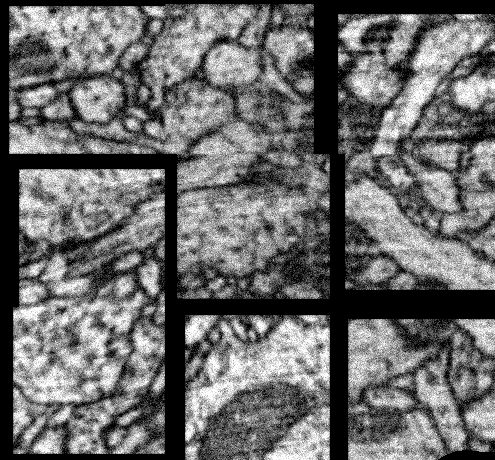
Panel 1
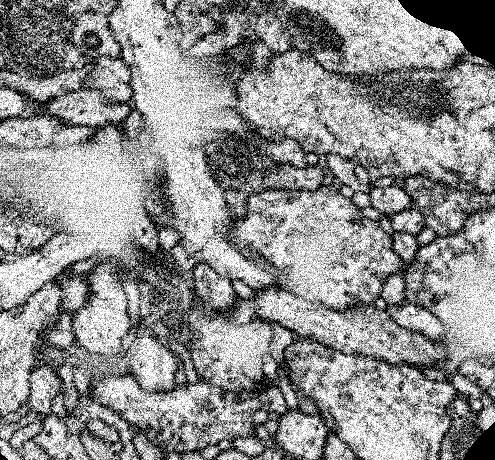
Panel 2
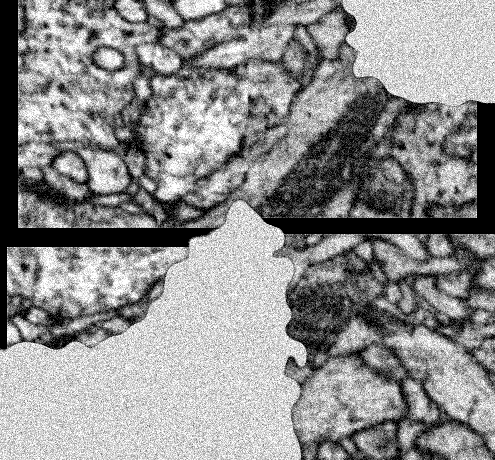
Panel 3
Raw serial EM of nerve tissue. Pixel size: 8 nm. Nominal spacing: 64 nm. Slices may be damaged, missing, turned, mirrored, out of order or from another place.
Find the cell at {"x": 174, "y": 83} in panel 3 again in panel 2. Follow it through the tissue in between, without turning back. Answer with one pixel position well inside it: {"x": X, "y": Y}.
{"x": 190, "y": 417}

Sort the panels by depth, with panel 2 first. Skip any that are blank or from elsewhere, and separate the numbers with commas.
2, 1, 3

